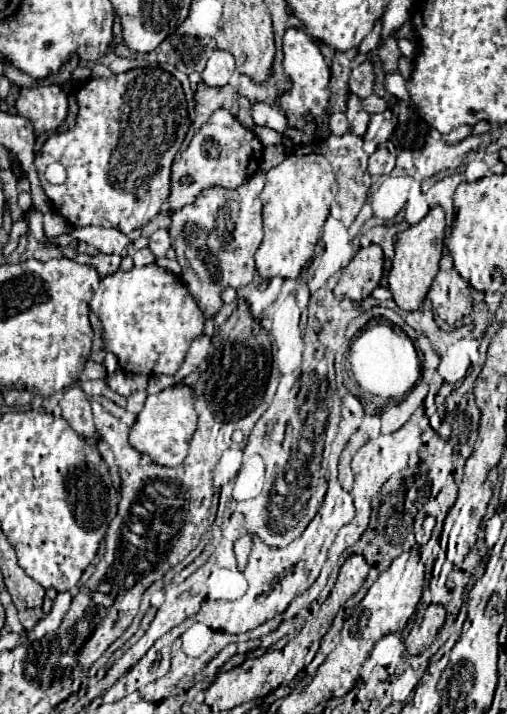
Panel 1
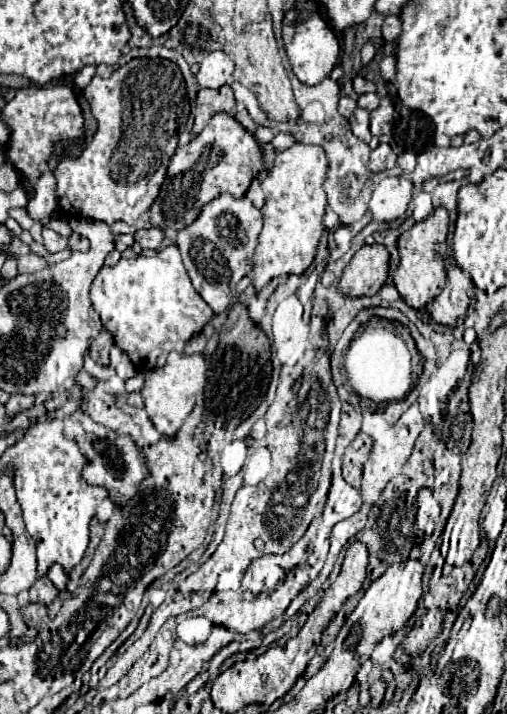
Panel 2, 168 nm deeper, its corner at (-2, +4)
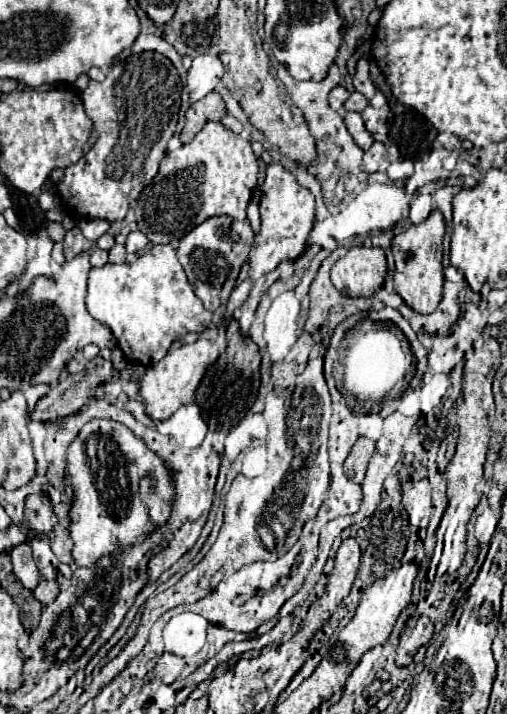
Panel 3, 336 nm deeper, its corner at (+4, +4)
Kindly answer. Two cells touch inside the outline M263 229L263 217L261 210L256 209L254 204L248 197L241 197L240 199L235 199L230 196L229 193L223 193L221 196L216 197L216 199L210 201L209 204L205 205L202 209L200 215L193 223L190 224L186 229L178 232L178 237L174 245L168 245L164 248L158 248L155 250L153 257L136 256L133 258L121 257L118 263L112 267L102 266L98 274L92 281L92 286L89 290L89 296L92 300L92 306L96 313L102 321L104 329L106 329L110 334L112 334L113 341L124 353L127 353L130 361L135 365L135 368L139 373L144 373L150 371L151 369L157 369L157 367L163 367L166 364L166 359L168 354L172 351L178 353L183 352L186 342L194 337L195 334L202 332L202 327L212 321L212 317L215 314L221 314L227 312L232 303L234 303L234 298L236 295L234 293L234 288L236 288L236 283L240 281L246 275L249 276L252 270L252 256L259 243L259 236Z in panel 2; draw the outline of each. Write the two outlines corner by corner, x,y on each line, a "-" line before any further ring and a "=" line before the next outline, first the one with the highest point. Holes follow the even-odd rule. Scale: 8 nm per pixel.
229,193
210,201
186,229
178,232
175,242
194,289
212,308
214,314
227,312
236,295
236,283
252,270
252,256
263,229
261,210
248,197
235,199
=
175,244
159,247
153,257
141,255
133,258
121,257
112,267
102,266
92,281
89,296
104,329
112,334
116,346
128,354
139,373
163,367
168,354
172,351
183,352
186,342
195,334
201,333
202,327
212,321
215,315
208,303
194,289
184,267
180,250

